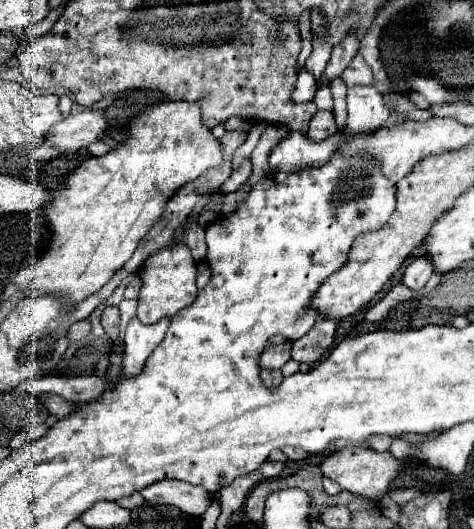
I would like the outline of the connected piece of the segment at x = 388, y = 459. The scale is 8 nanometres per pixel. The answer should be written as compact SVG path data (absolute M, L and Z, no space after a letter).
M344 447L344 449L332 453L330 457L326 457L324 463L320 465L320 469L326 477L334 479L344 491L378 501L388 493L390 483L406 469L406 463L402 459L396 459L390 451L380 453L380 451L374 451L368 447Z

